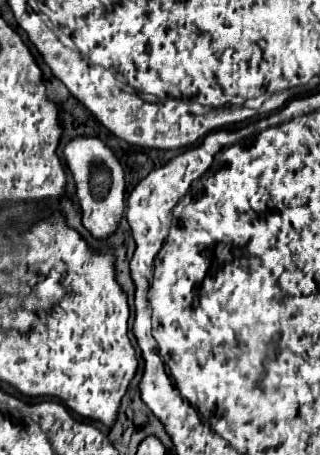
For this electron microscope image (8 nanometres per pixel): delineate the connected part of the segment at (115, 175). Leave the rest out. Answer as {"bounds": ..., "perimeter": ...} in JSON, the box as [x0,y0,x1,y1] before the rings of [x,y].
{"bounds":[65,137,125,239],"perimeter":[[[77,137],[67,143],[65,161],[77,185],[77,197],[83,211],[83,227],[95,239],[111,237],[125,213],[125,179],[117,157],[111,153],[109,147],[103,145],[103,141],[95,137]]]}

